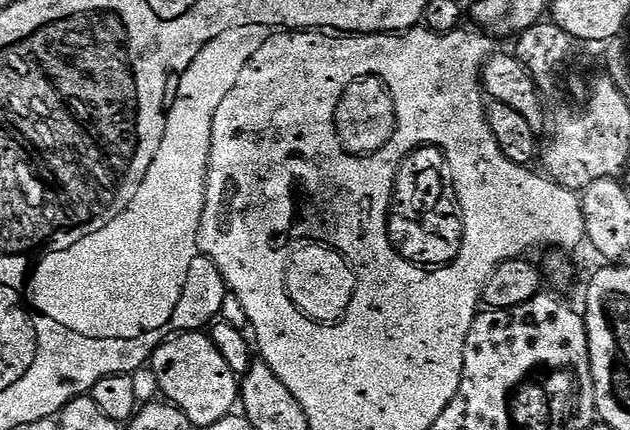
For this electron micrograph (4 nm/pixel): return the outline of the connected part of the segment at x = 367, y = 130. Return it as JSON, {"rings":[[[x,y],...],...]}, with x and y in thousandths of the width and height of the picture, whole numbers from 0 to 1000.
{"rings":[[[571,167],[571,177],[559,177],[540,205],[533,251],[527,251],[527,326],[533,326],[540,363],[552,363],[552,372],[597,372],[610,342],[629,326],[629,307],[635,307],[635,251],[629,251],[622,195],[610,186],[610,167]]]}

